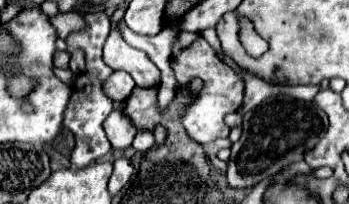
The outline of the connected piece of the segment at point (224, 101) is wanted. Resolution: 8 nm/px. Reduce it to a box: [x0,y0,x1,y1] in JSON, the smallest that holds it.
[170,32,244,146]

